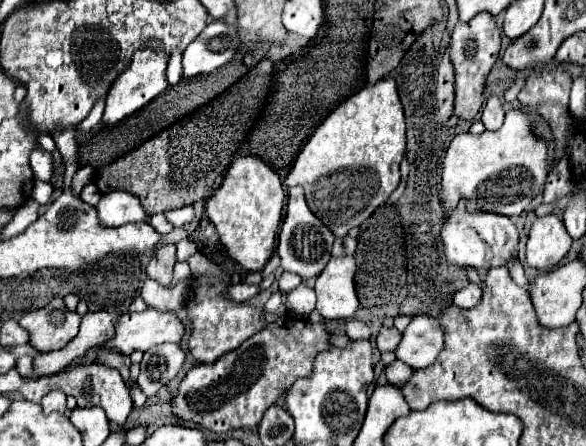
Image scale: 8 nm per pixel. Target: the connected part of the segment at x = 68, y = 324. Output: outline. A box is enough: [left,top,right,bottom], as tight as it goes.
[18,299,82,353]

